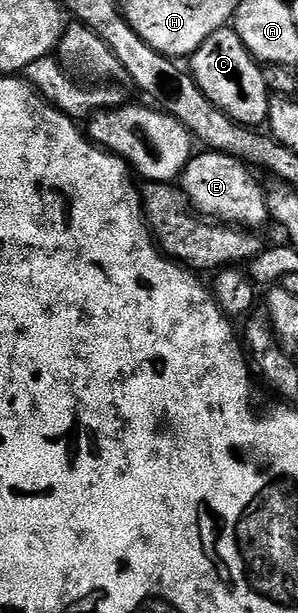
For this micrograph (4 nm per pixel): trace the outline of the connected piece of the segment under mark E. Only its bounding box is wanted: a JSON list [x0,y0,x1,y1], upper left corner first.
[179,152,270,228]

